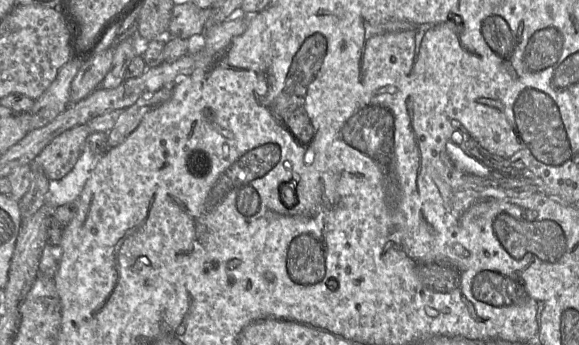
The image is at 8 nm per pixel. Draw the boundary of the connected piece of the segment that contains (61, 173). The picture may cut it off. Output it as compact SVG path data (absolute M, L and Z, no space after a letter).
M87 124L75 126L55 137L34 159L50 181L60 180L74 167L87 137L92 133Z

